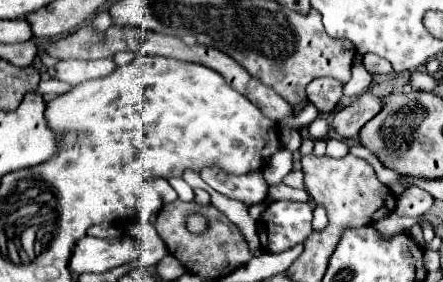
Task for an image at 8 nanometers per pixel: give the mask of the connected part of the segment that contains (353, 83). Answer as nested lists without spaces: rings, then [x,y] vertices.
[[[355,62],[353,64],[353,76],[351,80],[345,84],[345,96],[357,96],[361,94],[371,82],[371,74],[365,70],[363,62]]]

